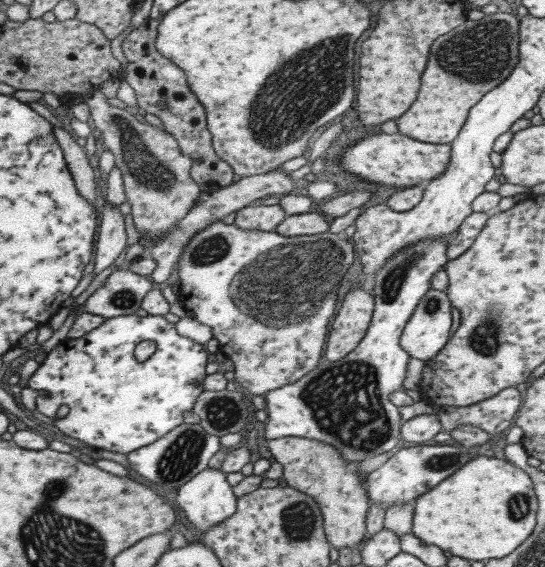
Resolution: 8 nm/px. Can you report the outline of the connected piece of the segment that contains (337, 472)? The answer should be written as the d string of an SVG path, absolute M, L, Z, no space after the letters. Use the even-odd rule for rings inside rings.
M284 437L266 440L266 449L282 467L282 476L287 486L312 497L322 515L324 536L329 545L336 550L342 547L355 547L366 531L367 499L363 475L345 472L347 461L329 445L305 439L304 437Z

